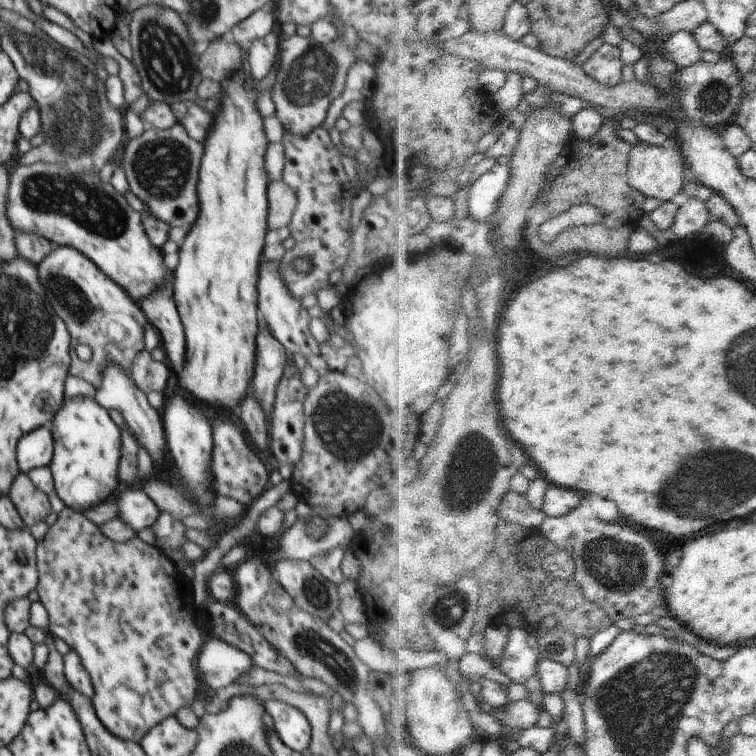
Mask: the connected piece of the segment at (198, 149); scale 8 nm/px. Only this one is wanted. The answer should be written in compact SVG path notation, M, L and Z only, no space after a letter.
M179 122L167 129L148 128L140 136L130 139L124 150L122 167L127 176L129 190L141 198L142 202L148 205L149 213L162 222L170 226L190 226L198 218L196 184L198 184L198 168L200 168L202 152L204 152L204 146L192 140Z

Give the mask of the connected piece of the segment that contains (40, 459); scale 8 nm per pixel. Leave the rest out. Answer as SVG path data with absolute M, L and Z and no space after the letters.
M44 425L25 434L17 444L17 461L22 473L36 467L49 466L53 457L53 434L51 426Z

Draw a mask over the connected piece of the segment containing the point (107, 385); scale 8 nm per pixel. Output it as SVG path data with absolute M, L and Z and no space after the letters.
M109 363L105 367L101 387L96 389L95 401L106 410L116 409L122 413L130 430L140 446L144 446L154 462L164 462L166 456L166 436L164 436L164 427L161 413L158 412L147 399L147 394L143 393L127 375L121 367Z

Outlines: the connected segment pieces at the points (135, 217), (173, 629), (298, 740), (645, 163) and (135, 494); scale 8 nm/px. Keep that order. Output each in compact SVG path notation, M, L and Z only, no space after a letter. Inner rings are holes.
M35 162L31 165L17 165L14 168L14 172L9 176L9 189L7 194L7 207L6 214L10 221L11 227L18 233L32 233L48 239L50 242L56 244L56 246L72 247L78 252L87 256L98 268L111 278L114 282L117 282L136 302L140 302L141 298L147 297L150 293L153 293L158 287L163 285L166 276L168 276L168 268L164 265L163 254L159 248L156 248L150 239L146 236L142 226L142 214L137 210L134 210L127 201L127 198L120 192L116 191L112 187L112 183L102 182L99 172L85 172L82 174L74 174L72 171L64 171L63 173L59 169L66 169L67 166L64 163L45 163Z
M64 507L64 510L58 514L58 520L47 530L44 540L37 542L37 549L35 551L39 572L39 583L37 584L36 590L39 594L39 601L45 606L49 614L48 630L52 636L62 638L81 658L82 664L90 675L91 681L93 682L93 689L95 690L95 695L91 701L93 702L96 716L98 716L104 728L123 741L139 743L153 726L175 715L182 707L190 707L195 700L194 698L196 698L196 690L198 690L200 685L196 660L206 639L202 636L201 630L197 625L199 619L198 610L195 608L192 600L192 580L177 568L175 562L155 546L145 543L138 538L134 538L125 543L110 540L100 530L98 525L90 521L82 512L75 511L70 507ZM81 598L82 606L86 606L86 608L92 606L90 604L90 598L92 598L92 602L96 600L96 612L92 614L96 618L92 618L92 620L88 618L86 626L74 626L74 599L78 600Z
M262 701L269 715L269 723L280 740L292 750L302 752L309 748L312 729L303 712L285 701Z
M633 139L629 183L633 188L643 192L646 197L661 198L663 202L674 200L676 195L683 191L686 167L688 166L685 155L672 143L663 147Z
M130 488L126 492L114 495L110 500L120 509L118 518L137 532L152 527L161 513L154 501L138 488Z

